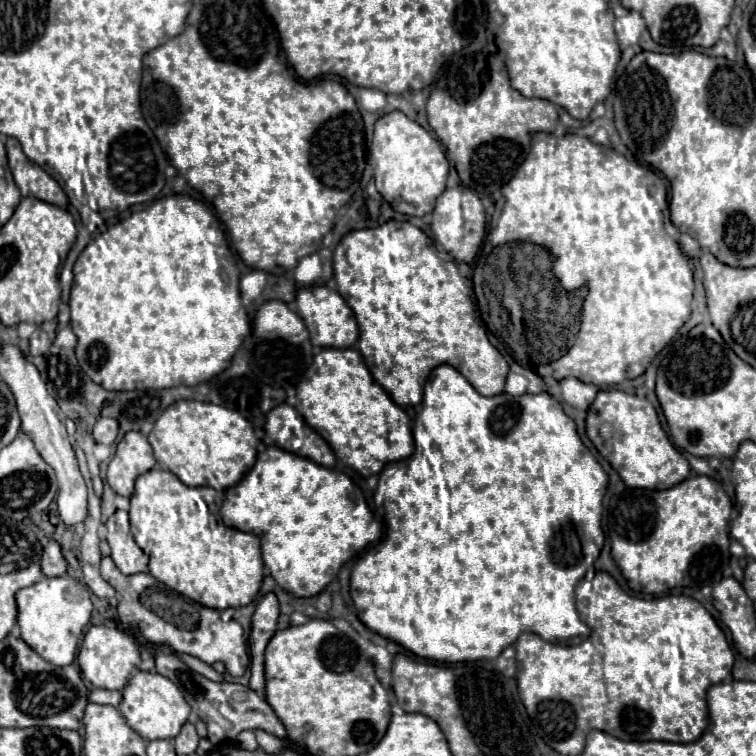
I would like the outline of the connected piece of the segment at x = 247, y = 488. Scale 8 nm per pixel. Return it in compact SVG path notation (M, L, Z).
M276 446L266 448L250 472L226 490L220 516L228 528L256 534L262 540L264 566L270 570L276 584L302 598L320 594L340 566L350 560L354 552L362 550L370 542L376 542L383 531L381 522L374 520L364 494L346 474L336 472L334 468L324 468L312 460L304 460Z

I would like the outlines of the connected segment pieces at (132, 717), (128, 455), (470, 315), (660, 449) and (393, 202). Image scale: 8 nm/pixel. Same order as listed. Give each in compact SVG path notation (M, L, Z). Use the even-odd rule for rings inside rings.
M136 670L128 680L128 684L124 686L118 710L128 722L128 726L144 740L174 738L176 732L180 732L184 720L188 720L190 716L190 708L182 692L176 688L176 684L158 672L144 672L144 670Z
M128 432L118 442L116 456L108 466L108 484L116 494L130 498L136 478L152 470L154 464L156 460L146 436L140 432Z
M390 220L378 228L354 230L342 238L334 250L334 278L338 292L356 314L360 340L358 348L374 380L390 394L398 406L422 402L422 388L428 374L448 362L456 368L482 396L496 396L504 392L508 364L504 356L490 344L484 324L478 324L472 290L467 280L458 274L454 262L444 262L434 242L410 222Z
M620 390L598 392L592 408L588 410L586 434L600 456L612 464L628 488L664 490L690 476L688 460L662 430L658 414L646 398L638 398Z
M390 112L376 120L370 160L378 192L400 214L424 216L432 212L436 198L446 188L448 158L444 144L402 112Z

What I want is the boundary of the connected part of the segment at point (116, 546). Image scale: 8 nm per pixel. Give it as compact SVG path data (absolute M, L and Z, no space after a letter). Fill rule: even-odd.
M116 510L108 522L108 544L112 548L112 560L118 566L122 574L138 574L146 572L148 568L148 556L138 548L130 534L130 524L128 524L128 512Z

